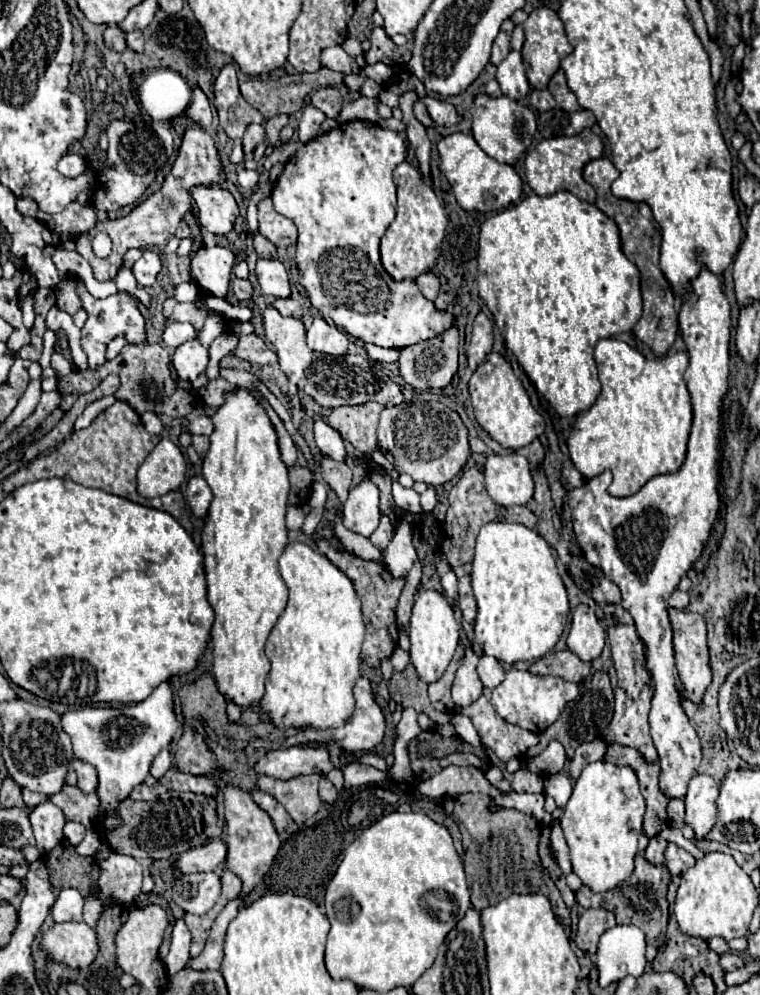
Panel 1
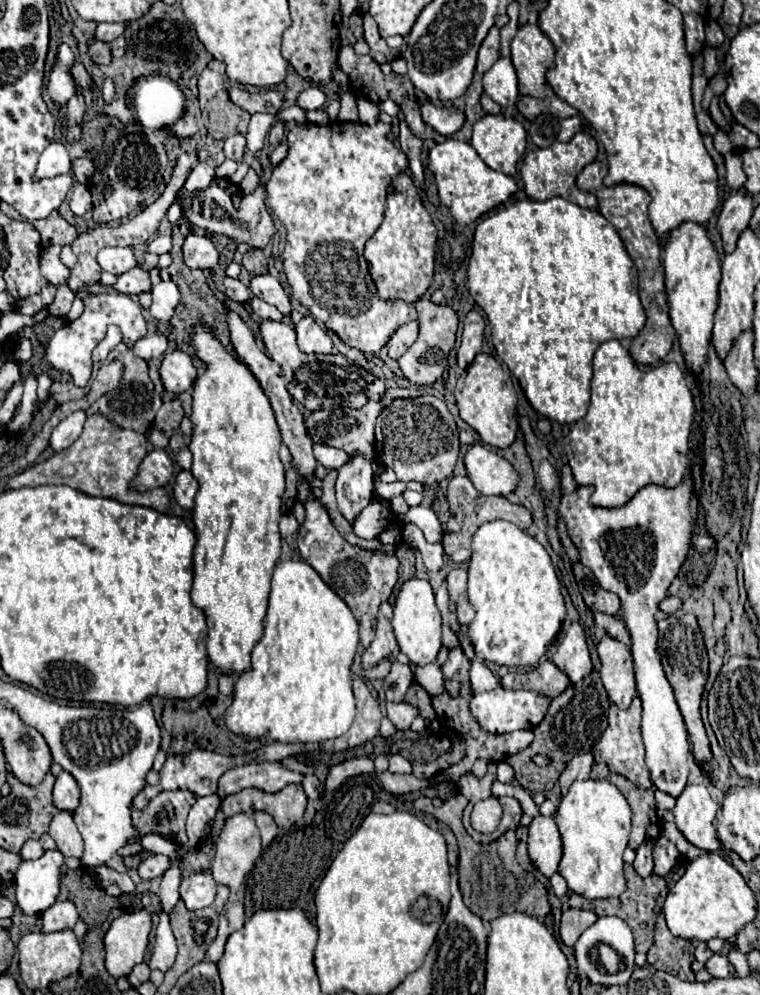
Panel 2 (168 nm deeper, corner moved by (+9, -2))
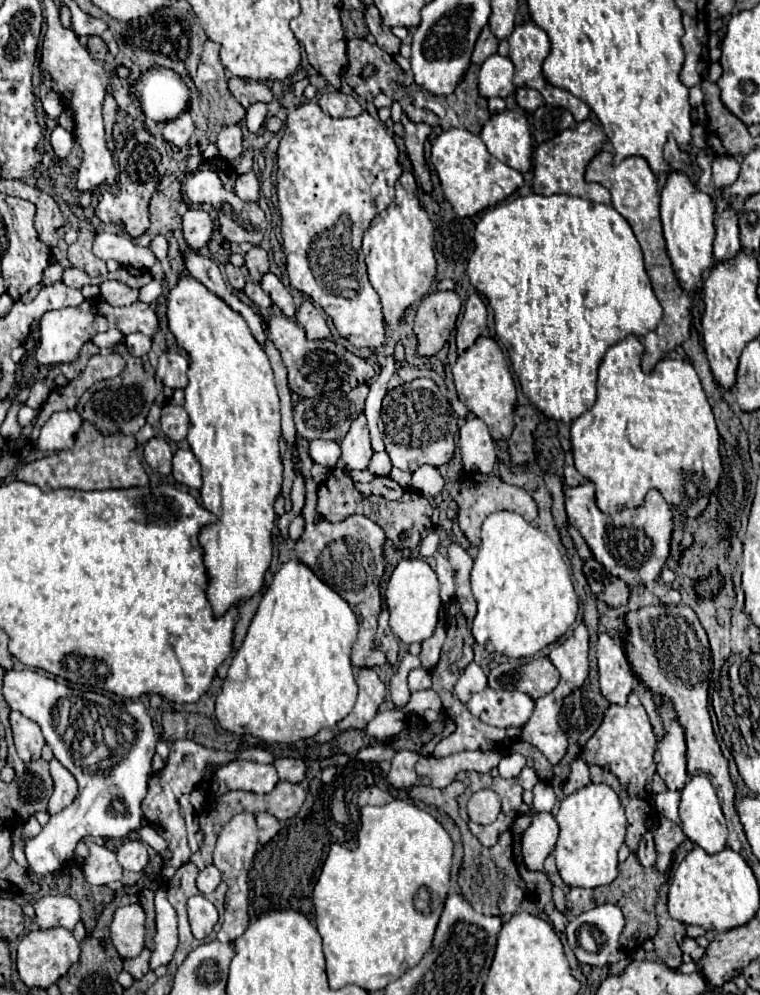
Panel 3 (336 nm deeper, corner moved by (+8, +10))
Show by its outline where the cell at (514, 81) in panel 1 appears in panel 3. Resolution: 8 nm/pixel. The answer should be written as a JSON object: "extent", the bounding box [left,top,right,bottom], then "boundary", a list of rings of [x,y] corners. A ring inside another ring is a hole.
{"extent":[478,54,516,98],"boundary":[[[494,54],[480,68],[478,90],[484,98],[492,98],[492,96],[506,98],[508,94],[512,94],[516,90],[512,76],[514,76],[512,60],[508,56]]]}

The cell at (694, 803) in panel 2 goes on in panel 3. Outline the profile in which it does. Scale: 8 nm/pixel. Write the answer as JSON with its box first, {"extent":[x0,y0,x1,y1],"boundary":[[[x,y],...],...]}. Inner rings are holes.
{"extent":[680,776,726,854],"boundary":[[[692,776],[686,786],[680,792],[680,820],[684,834],[696,842],[700,848],[704,848],[708,854],[718,854],[726,848],[726,822],[724,814],[718,804],[718,796],[714,786],[706,776]]]}

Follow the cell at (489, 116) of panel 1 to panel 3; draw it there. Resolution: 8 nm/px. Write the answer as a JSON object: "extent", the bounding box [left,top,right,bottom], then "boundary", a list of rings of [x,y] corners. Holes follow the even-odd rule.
{"extent":[480,110,532,172],"boundary":[[[518,110],[492,114],[480,132],[488,152],[518,172],[526,172],[532,164],[532,136],[528,120]]]}

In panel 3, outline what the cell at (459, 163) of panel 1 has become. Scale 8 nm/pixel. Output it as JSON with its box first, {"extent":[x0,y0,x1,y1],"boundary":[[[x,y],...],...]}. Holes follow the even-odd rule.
{"extent":[430,128,524,216],"boundary":[[[450,128],[442,132],[432,144],[430,160],[440,178],[444,196],[454,206],[458,216],[474,216],[484,208],[506,200],[524,182],[518,170],[510,168],[508,164],[502,164],[486,150],[480,136],[462,128]]]}

